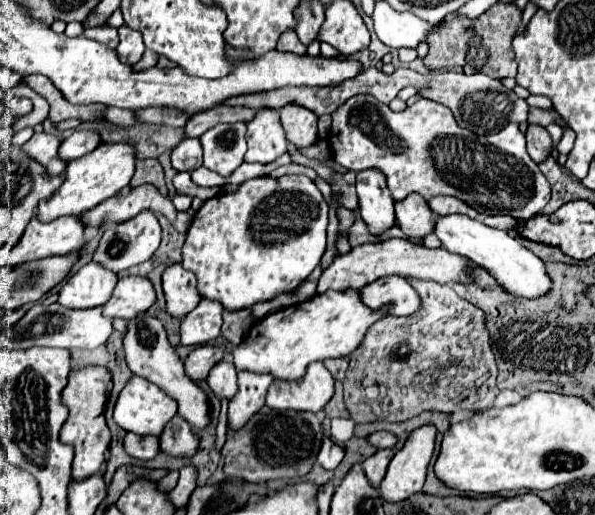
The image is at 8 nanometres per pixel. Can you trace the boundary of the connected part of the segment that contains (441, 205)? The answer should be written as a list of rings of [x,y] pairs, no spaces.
[[[434,197],[434,201],[428,203],[430,209],[436,213],[436,215],[452,215],[452,213],[460,213],[460,215],[466,215],[466,217],[472,217],[476,219],[478,217],[478,211],[468,207],[466,203],[454,199],[454,197]]]

